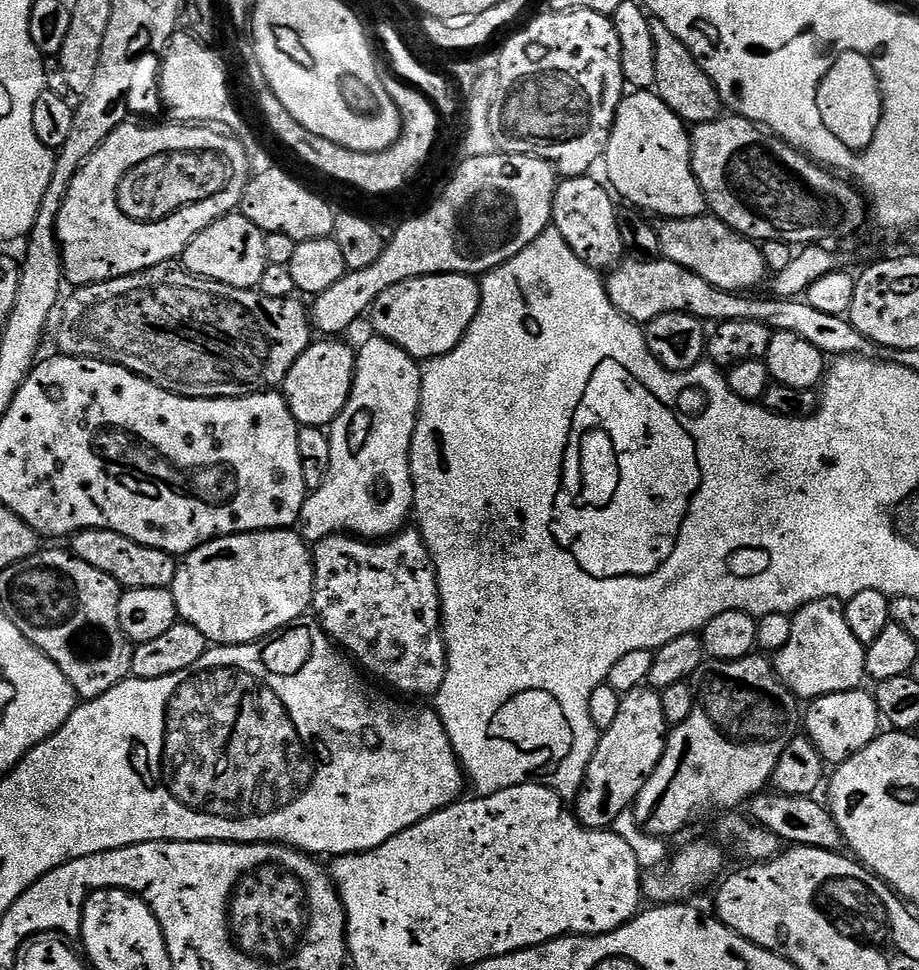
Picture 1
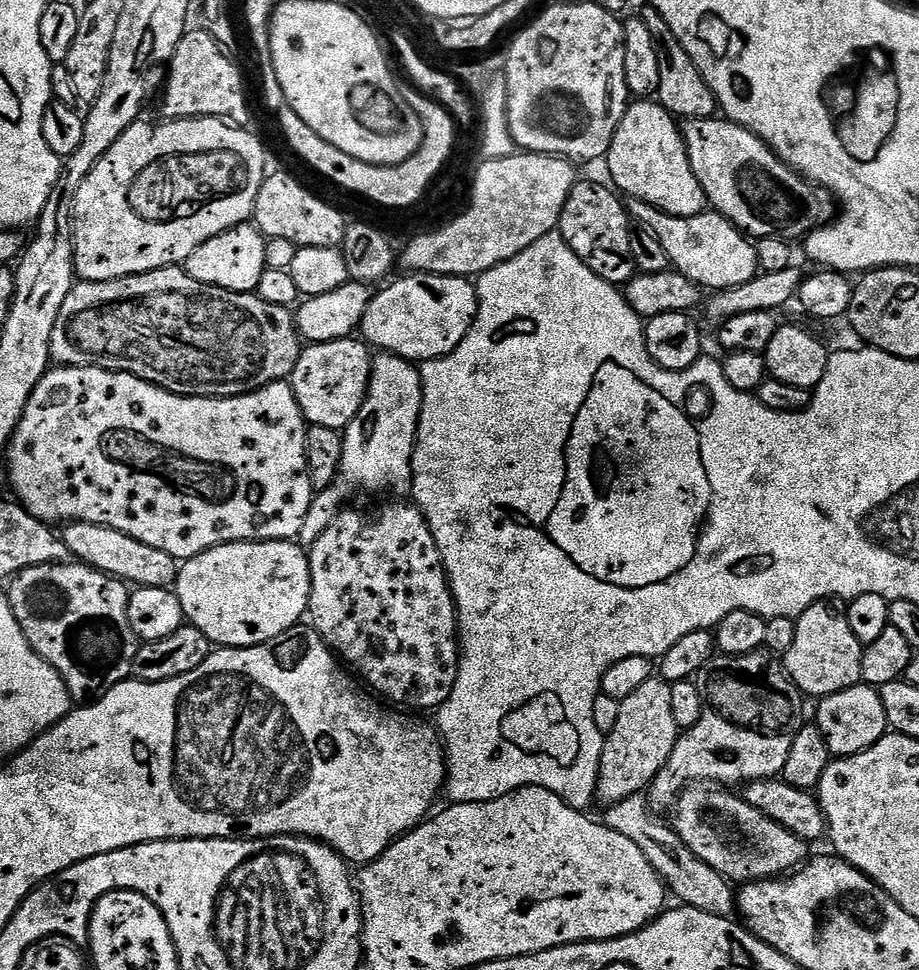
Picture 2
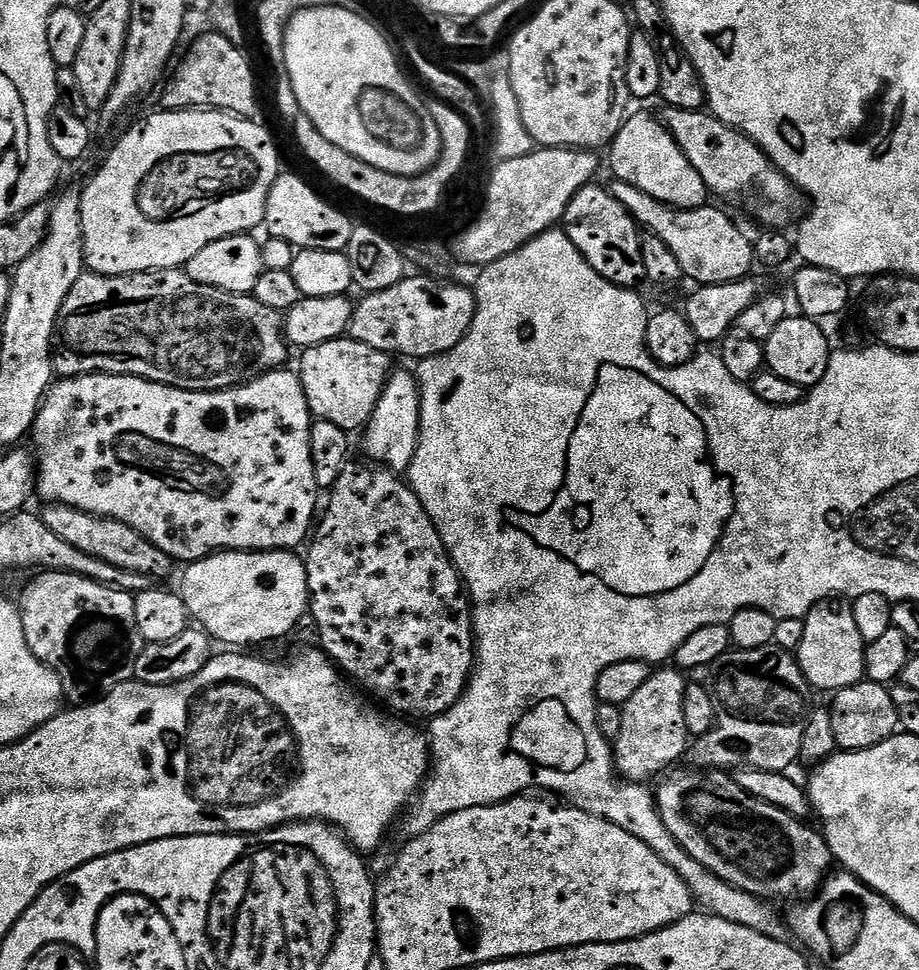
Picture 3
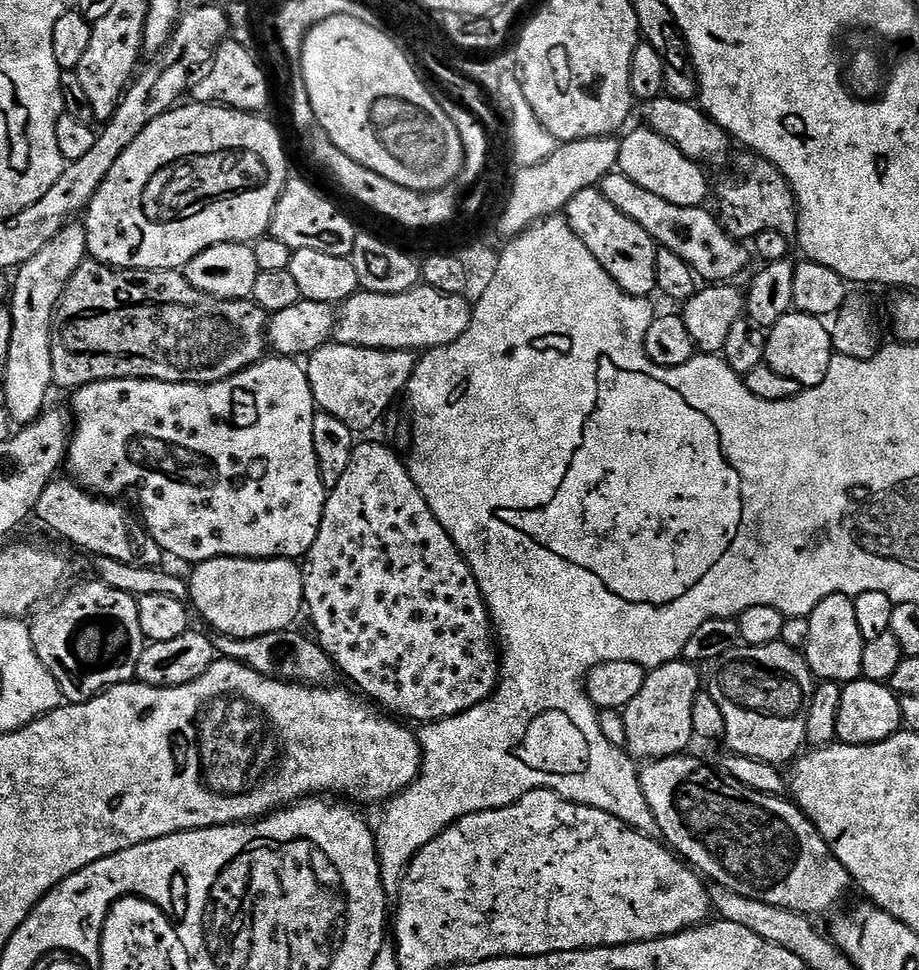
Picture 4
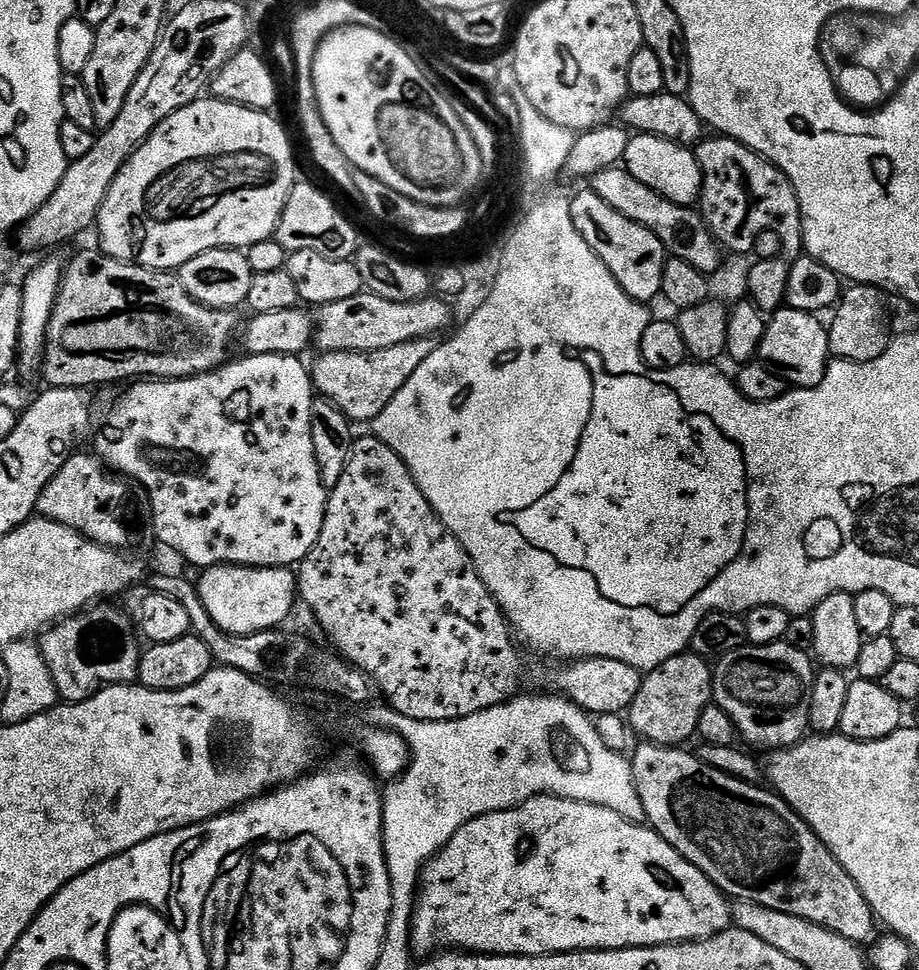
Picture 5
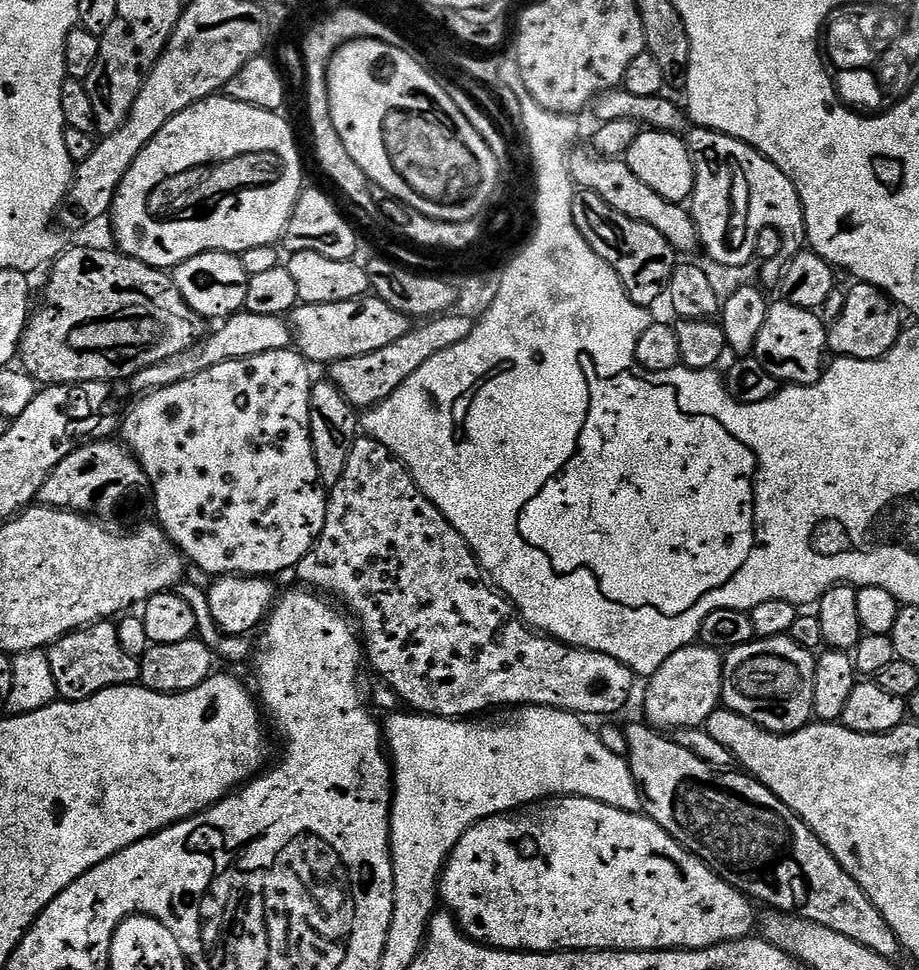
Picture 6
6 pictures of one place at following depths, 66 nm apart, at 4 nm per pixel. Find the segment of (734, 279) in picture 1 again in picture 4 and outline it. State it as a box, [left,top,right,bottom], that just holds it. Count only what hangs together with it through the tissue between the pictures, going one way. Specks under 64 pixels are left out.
[599,170,748,284]

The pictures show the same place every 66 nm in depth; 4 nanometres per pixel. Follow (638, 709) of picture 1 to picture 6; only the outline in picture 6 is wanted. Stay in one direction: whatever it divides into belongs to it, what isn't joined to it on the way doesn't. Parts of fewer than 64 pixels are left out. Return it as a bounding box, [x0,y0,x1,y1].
[643,642,724,730]

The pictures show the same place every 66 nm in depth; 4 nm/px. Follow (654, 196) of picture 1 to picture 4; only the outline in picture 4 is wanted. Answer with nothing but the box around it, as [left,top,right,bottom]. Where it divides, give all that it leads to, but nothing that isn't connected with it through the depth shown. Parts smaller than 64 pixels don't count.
[618,126,708,207]

